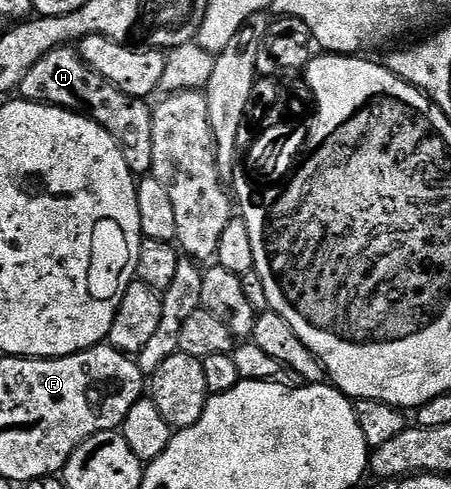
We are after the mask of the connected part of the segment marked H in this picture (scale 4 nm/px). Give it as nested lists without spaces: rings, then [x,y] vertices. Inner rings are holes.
[[[57,48],[32,64],[17,93],[28,102],[44,102],[62,110],[88,112],[96,124],[104,127],[118,142],[136,176],[150,174],[152,168],[152,106],[147,99],[133,98],[116,88],[82,59],[74,48]]]

